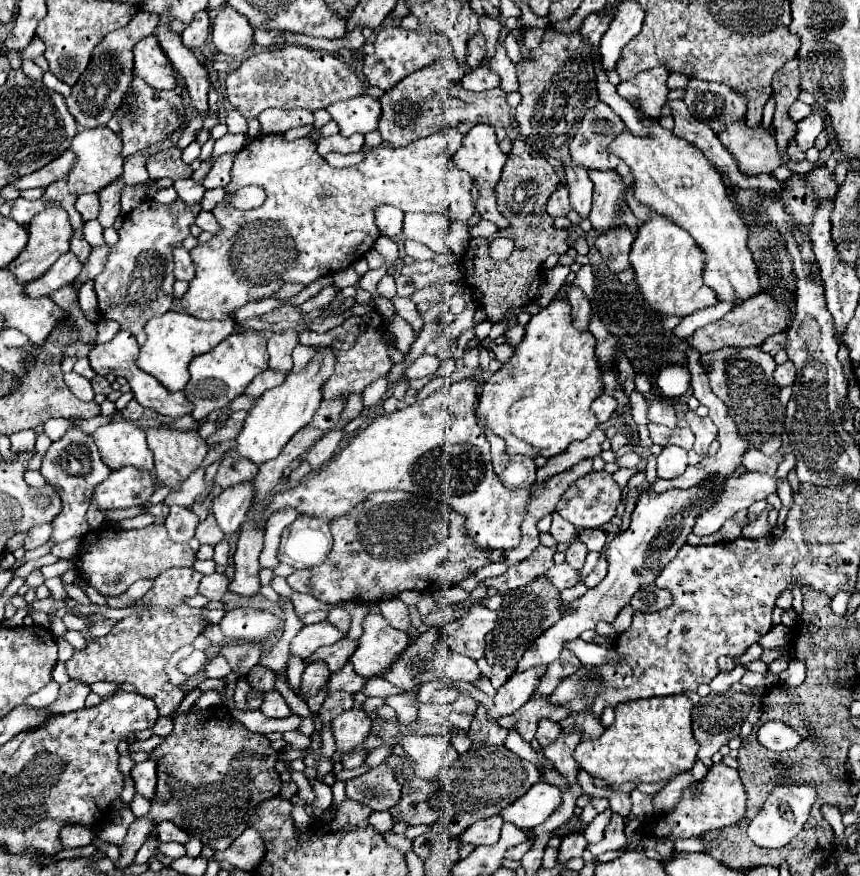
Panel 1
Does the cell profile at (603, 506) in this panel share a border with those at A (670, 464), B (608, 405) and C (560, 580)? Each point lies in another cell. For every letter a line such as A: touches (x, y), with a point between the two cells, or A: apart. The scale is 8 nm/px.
A: apart
B: apart
C: apart

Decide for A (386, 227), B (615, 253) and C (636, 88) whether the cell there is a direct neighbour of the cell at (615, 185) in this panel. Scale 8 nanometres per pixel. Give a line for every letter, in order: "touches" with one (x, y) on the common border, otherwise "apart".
A: apart
B: touches (611, 229)
C: apart

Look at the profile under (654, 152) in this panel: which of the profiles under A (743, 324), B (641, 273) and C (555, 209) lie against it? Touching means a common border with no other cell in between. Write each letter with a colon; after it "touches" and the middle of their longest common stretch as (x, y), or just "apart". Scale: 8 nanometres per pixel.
A: touches (752, 296)
B: touches (696, 245)
C: apart

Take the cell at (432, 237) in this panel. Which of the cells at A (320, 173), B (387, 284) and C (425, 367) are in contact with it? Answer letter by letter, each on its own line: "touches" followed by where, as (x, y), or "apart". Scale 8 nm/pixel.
A: touches (430, 212)
B: apart
C: apart

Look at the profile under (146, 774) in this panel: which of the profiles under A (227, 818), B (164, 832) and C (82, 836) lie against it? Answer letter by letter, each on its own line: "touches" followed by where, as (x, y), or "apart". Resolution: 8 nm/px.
A: touches (156, 777)
B: apart
C: apart

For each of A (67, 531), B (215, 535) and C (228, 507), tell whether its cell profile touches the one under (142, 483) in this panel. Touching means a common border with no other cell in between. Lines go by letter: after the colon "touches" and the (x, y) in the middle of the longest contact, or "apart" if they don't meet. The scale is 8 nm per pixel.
A: touches (99, 483)
B: apart
C: apart

